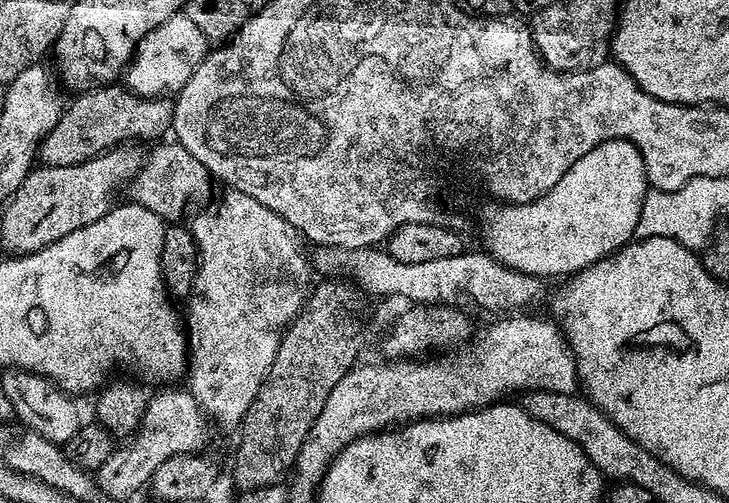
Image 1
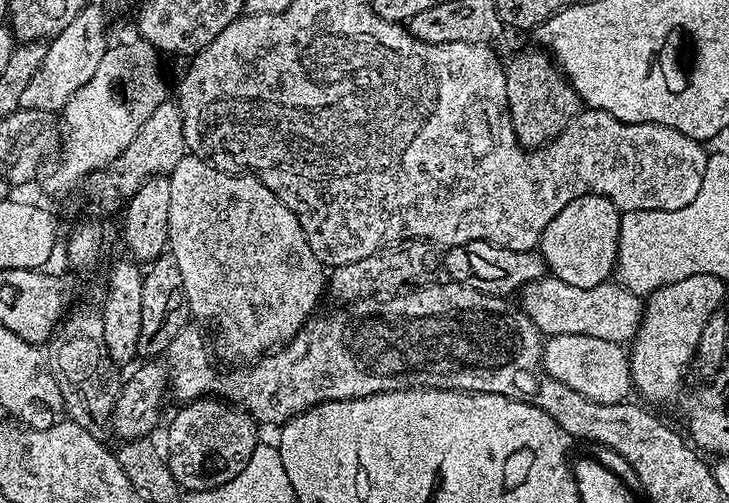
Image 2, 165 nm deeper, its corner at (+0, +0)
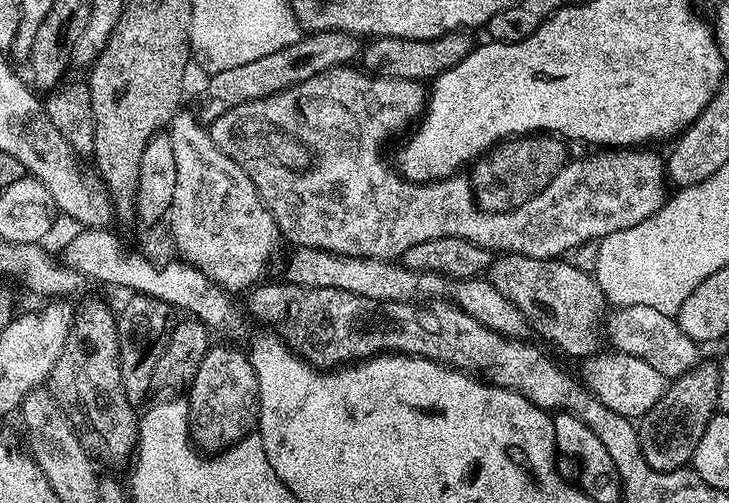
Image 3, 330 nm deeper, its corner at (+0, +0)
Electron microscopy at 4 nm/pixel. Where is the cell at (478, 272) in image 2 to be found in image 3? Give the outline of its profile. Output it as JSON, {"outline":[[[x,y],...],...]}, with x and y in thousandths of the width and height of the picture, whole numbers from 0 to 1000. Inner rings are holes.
{"outline":[[[686,505],[676,515],[667,553],[701,604],[719,626],[723,650],[730,652],[746,676],[753,676],[763,692],[770,692],[779,708],[805,712],[826,692],[826,654],[831,644],[831,598],[826,577],[820,569],[816,547],[811,539],[800,541],[785,525],[778,525],[778,515],[739,517],[720,509]]]}

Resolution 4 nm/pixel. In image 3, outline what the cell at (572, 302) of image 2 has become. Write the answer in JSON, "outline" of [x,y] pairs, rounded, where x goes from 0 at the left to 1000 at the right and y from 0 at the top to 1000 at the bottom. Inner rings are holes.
{"outline":[[[892,608],[846,610],[845,620],[833,630],[831,676],[841,694],[860,708],[881,712],[890,728],[897,728],[903,744],[914,751],[926,751],[953,732],[962,714],[956,678],[948,676],[923,630],[908,624],[903,616],[892,616]]]}

